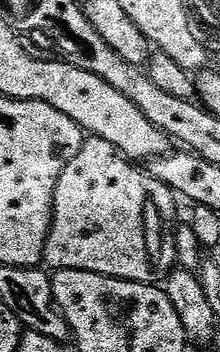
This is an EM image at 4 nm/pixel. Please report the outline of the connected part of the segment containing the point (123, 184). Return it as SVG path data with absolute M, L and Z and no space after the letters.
M84 138L77 157L65 165L55 186L51 232L47 234L43 250L46 266L65 271L88 271L134 283L155 285L166 280L177 262L174 234L167 233L163 239L163 219L174 217L175 201L176 196L170 188L154 179L147 169L120 155L109 141Z

